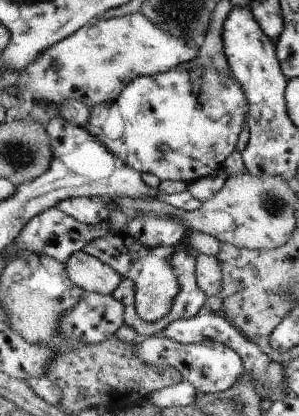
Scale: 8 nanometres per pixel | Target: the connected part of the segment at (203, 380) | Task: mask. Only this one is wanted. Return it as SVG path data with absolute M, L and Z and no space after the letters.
M151 336L144 342L136 344L137 355L148 364L171 366L176 368L184 380L191 384L198 393L224 392L229 390L244 371L241 357L226 344L206 339L194 344L180 344L170 339Z

